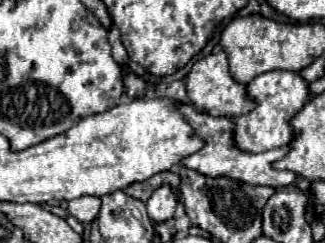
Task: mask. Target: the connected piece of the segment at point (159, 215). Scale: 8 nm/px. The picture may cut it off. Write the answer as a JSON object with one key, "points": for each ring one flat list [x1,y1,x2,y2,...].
{"points":[[162,185,160,189,156,189,152,193,152,197,146,201,146,211,148,211,148,217,154,221,154,223,162,223,162,221,168,221,174,217,174,209,176,209,176,193,172,191,172,187,168,185]]}

